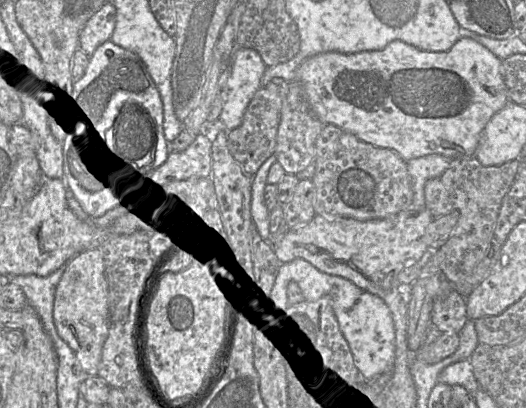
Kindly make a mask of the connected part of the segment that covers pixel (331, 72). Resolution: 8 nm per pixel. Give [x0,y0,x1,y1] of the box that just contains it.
[295,37,509,161]

